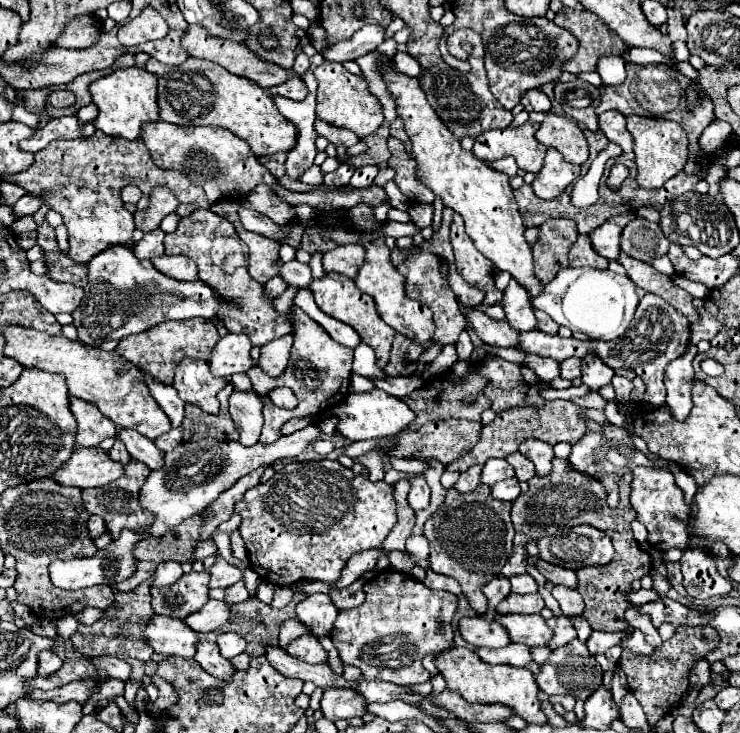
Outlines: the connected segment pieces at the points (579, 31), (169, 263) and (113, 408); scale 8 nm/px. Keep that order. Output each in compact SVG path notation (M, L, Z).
M566 7L556 13L554 23L576 35L580 41L576 55L562 65L562 71L596 71L598 57L622 55L626 51L626 43L612 29L608 29L608 25L598 15L590 11L574 11Z
M162 255L162 257L154 257L150 259L152 265L156 265L156 269L176 281L196 281L198 279L198 269L196 263L188 257L182 255Z
M20 325L6 327L2 331L2 337L6 339L6 357L16 359L22 367L38 367L50 373L64 375L68 383L68 393L72 397L96 405L118 427L136 429L138 433L150 439L156 439L172 429L168 415L150 395L144 377L140 375L140 369L124 357L120 357L116 351L102 351L80 341L70 341L64 335L48 335L46 331L36 331Z

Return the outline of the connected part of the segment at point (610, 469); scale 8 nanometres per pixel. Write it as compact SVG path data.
M602 425L602 433L588 431L580 441L576 441L576 443L572 445L572 453L570 453L568 461L572 461L572 467L574 467L574 469L584 469L584 473L592 475L592 477L598 479L598 481L602 481L606 475L612 477L612 479L614 479L614 475L620 477L622 473L632 471L632 469L636 469L638 465L654 467L654 469L668 469L668 471L674 475L676 485L684 491L686 503L690 503L692 497L694 497L694 493L696 493L696 483L694 483L694 479L692 479L690 475L686 475L686 473L678 467L678 463L664 461L664 459L652 461L652 459L648 459L642 451L640 451L640 455L636 455L636 447L634 447L634 443L632 443L630 433L624 431L624 429L620 429L620 427L616 427L616 425Z

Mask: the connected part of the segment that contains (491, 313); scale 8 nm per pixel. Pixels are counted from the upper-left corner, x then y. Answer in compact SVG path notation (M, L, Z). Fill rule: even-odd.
M478 303L478 305L474 305L474 309L486 313L488 317L492 317L492 319L496 319L496 321L504 319L504 309L502 309L502 305L482 305L482 303Z

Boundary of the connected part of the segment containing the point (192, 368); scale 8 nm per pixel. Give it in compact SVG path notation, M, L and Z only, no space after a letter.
M184 359L176 367L172 387L178 391L178 397L186 403L200 407L204 413L218 415L218 391L226 385L224 379L212 377L206 361Z

